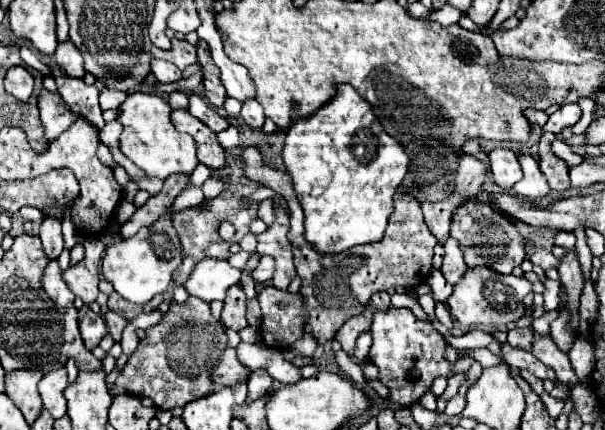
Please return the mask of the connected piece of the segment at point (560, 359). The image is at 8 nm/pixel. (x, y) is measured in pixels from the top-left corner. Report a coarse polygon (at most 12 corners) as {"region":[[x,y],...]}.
{"region":[[535,334],[533,350],[557,378],[575,388],[579,384],[567,354],[551,336]]}

